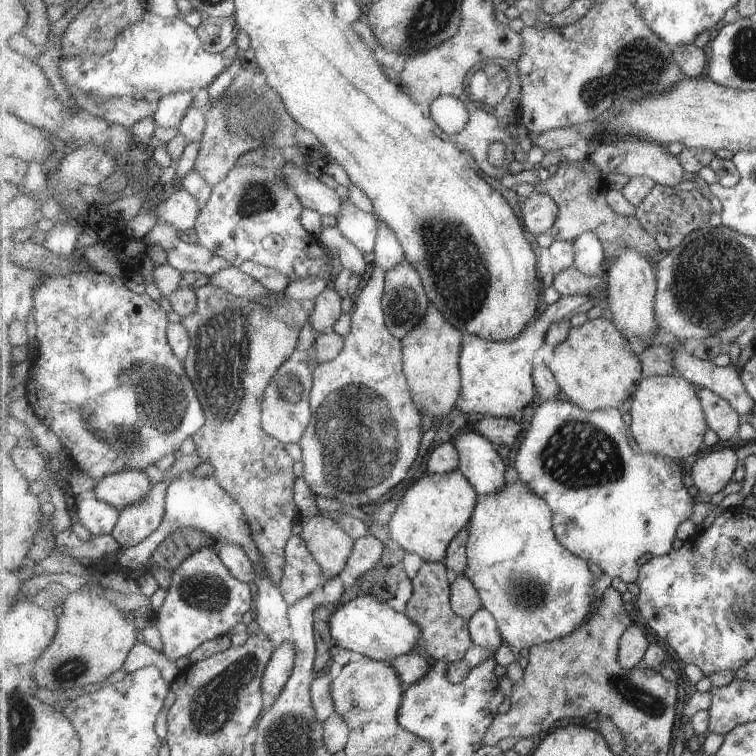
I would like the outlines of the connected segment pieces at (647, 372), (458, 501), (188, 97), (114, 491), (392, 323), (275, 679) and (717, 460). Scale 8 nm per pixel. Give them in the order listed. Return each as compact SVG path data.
M667 344L653 345L639 350L644 379L657 375L678 375L674 361L674 350Z
M442 440L429 452L425 464L427 473L412 481L387 527L392 545L415 552L424 562L439 563L445 560L451 541L469 526L479 494L460 469L460 456L451 441Z
M179 91L161 96L155 112L156 124L163 128L180 128L183 117L192 107L194 91Z
M137 469L109 475L93 490L96 498L120 510L143 501L151 491L149 476Z
M407 258L386 272L386 325L403 340L426 317L428 294L418 268Z
M287 641L276 647L263 679L263 688L274 696L275 701L281 694L283 687L291 678L296 661L296 648L293 643Z
M735 447L701 453L690 472L700 498L709 498L712 494L721 492L733 480L737 466L739 458Z

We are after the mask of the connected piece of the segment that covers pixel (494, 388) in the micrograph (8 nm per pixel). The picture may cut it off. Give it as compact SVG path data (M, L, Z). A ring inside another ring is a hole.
M587 293L561 296L547 306L543 314L527 325L527 328L514 341L498 343L479 335L464 333L464 343L460 354L462 393L454 408L467 414L491 415L494 417L523 418L523 410L531 404L535 389L534 369L540 357L537 352L546 342L546 334L551 325L559 321L571 321L575 315L591 310L600 300Z

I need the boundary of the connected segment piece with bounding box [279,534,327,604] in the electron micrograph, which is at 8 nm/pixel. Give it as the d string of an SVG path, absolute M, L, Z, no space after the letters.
M301 534L294 535L286 546L284 577L280 582L283 594L289 594L291 604L317 590L327 581L324 568L318 564Z

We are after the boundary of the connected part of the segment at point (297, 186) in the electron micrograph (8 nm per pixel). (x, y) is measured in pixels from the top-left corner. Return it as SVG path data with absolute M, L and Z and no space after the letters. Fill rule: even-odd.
M293 161L285 163L279 170L284 181L298 194L304 208L315 209L323 216L328 214L338 220L343 199L337 190L329 188Z

